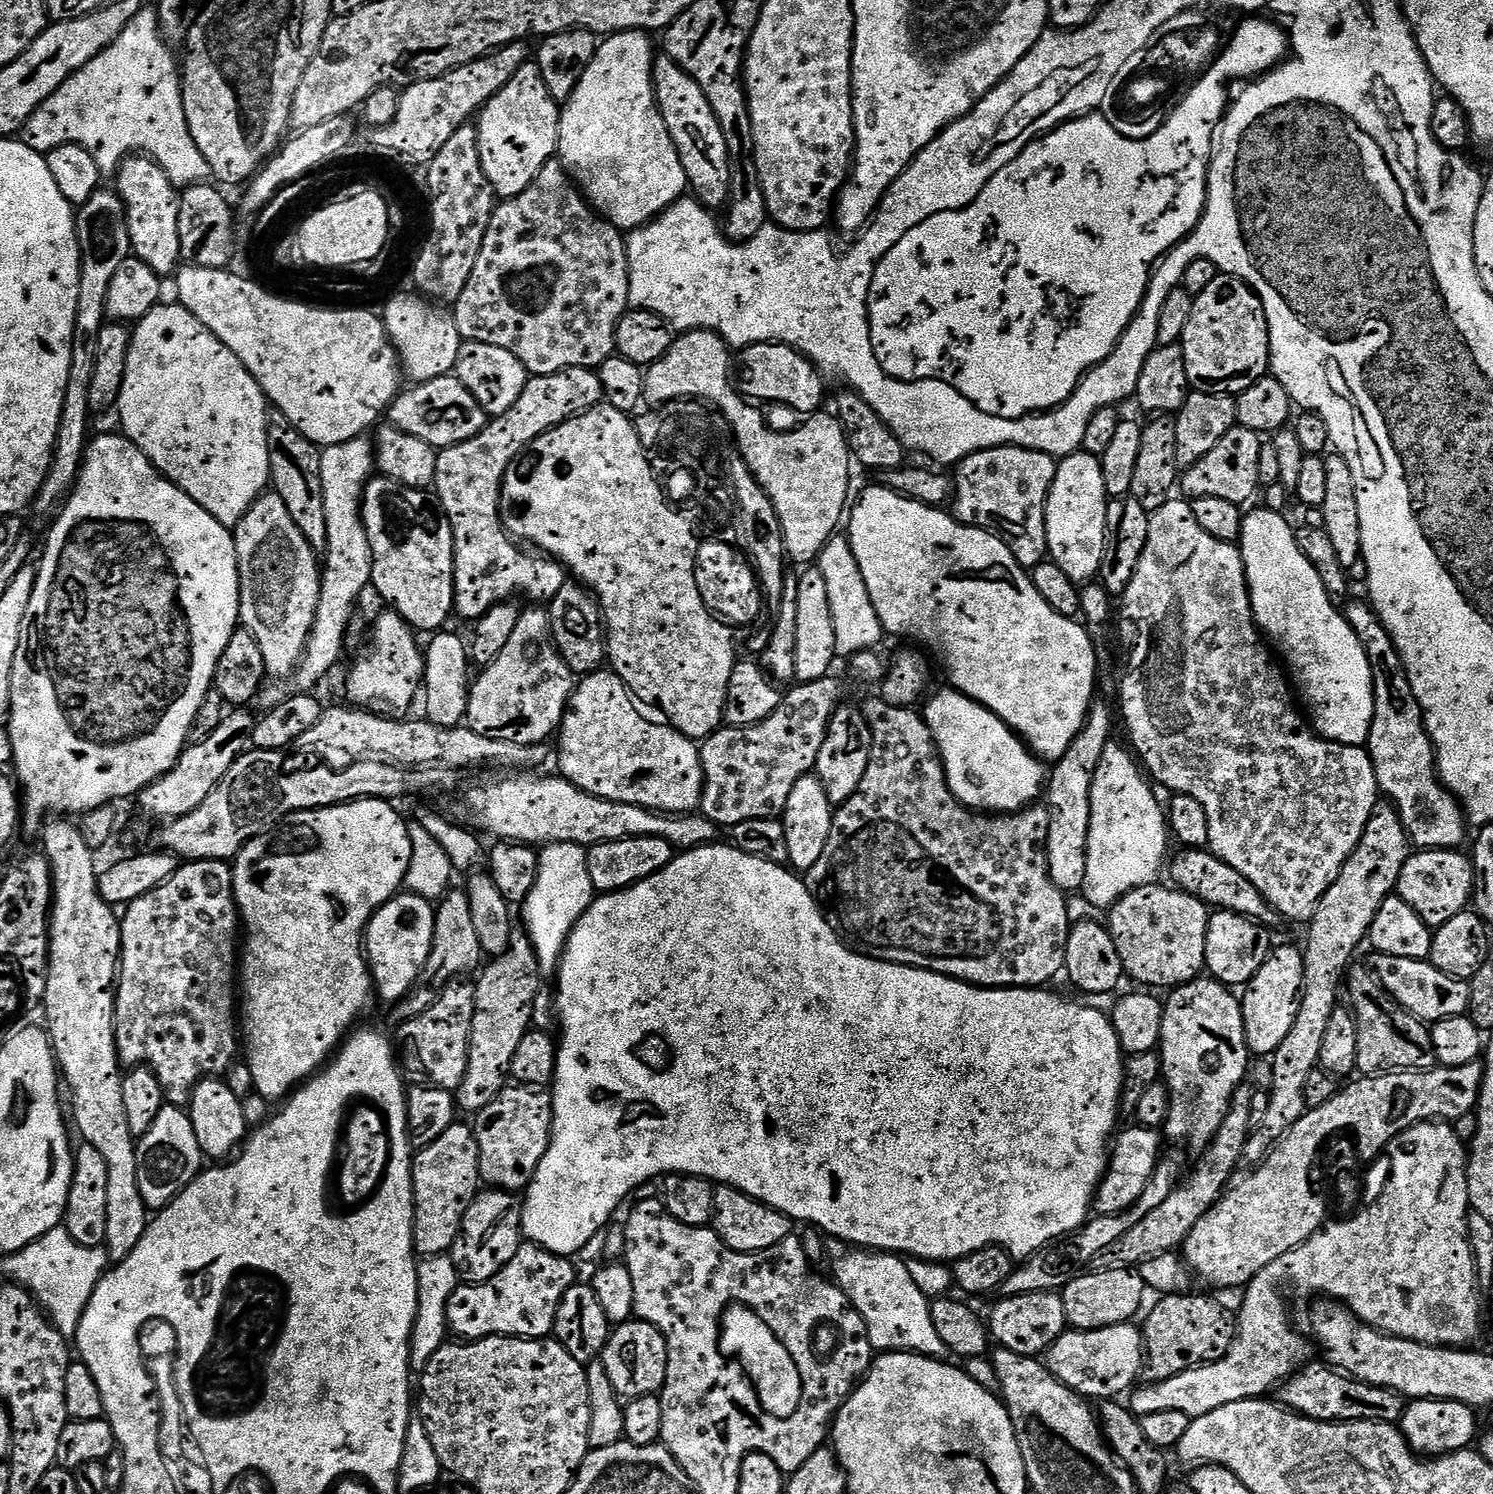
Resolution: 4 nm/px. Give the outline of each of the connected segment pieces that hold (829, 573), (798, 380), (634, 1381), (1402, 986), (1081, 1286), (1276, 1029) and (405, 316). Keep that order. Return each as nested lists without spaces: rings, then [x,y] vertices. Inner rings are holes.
[[[837,534],[825,544],[818,557],[818,567],[822,576],[826,578],[826,590],[830,593],[837,657],[851,658],[859,652],[875,649],[877,647],[875,644],[880,639],[885,639],[886,633],[847,535]]]
[[[779,342],[749,344],[739,353],[734,380],[749,401],[769,400],[769,405],[785,404],[803,414],[816,414],[824,404],[824,380],[819,368],[797,348]]]
[[[633,1318],[611,1329],[602,1359],[617,1396],[625,1401],[654,1396],[663,1389],[666,1382],[668,1342],[658,1326]]]
[[[1385,952],[1373,955],[1371,971],[1379,978],[1381,986],[1410,1014],[1425,1022],[1435,1022],[1469,1015],[1472,1007],[1472,985],[1456,976],[1438,970],[1428,960],[1398,958]]]
[[[1089,1270],[1083,1276],[1074,1278],[1062,1293],[1066,1306],[1066,1318],[1075,1331],[1089,1332],[1102,1330],[1106,1326],[1118,1326],[1135,1321],[1136,1311],[1144,1304],[1146,1285],[1139,1271],[1126,1270]]]
[[[1277,947],[1267,962],[1258,970],[1258,974],[1247,985],[1243,993],[1244,1025],[1249,1049],[1264,1058],[1271,1057],[1273,1052],[1286,1042],[1286,1034],[1290,1034],[1290,1026],[1298,1018],[1300,998],[1304,990],[1304,953],[1298,947]]]
[[[395,296],[383,305],[382,319],[384,328],[388,331],[388,339],[396,348],[400,358],[402,372],[409,381],[423,382],[439,376],[447,376],[455,369],[458,362],[458,350],[462,343],[460,331],[456,325],[455,315],[443,307],[431,304],[422,298],[413,299],[410,296]]]

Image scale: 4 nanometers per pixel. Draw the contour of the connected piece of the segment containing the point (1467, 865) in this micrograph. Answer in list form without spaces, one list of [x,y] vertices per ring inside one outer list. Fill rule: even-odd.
[[[1426,848],[1413,851],[1396,883],[1395,895],[1402,897],[1428,927],[1441,928],[1450,918],[1469,911],[1472,891],[1477,891],[1476,866],[1467,851],[1455,848]]]

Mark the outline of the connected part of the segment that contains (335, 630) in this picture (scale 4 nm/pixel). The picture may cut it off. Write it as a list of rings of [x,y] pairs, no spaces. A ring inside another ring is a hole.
[[[357,438],[350,442],[342,442],[338,446],[330,446],[320,453],[322,462],[322,496],[326,502],[326,536],[328,551],[322,562],[320,578],[320,605],[316,611],[316,622],[312,627],[312,637],[304,650],[304,658],[300,662],[294,680],[301,684],[301,689],[312,690],[312,687],[335,666],[340,660],[340,651],[344,648],[344,635],[348,632],[348,623],[352,620],[352,611],[360,600],[360,595],[372,582],[372,550],[368,534],[364,529],[362,505],[364,502],[364,486],[374,475],[374,444],[371,439]]]

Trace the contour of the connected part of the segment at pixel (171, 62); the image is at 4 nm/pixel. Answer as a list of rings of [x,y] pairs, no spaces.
[[[148,6],[141,7],[140,13],[126,26],[126,30],[114,38],[114,42],[106,50],[98,53],[93,60],[86,62],[82,70],[78,70],[69,80],[62,82],[22,129],[22,139],[35,152],[47,154],[58,146],[77,144],[91,154],[94,162],[98,162],[101,177],[115,177],[120,165],[133,154],[146,154],[157,166],[169,176],[172,184],[180,190],[189,188],[191,184],[203,184],[209,179],[208,163],[202,158],[202,150],[194,142],[190,134],[190,126],[186,122],[184,109],[184,90],[182,87],[182,68],[178,56],[168,49],[169,41],[162,31],[159,15]]]

